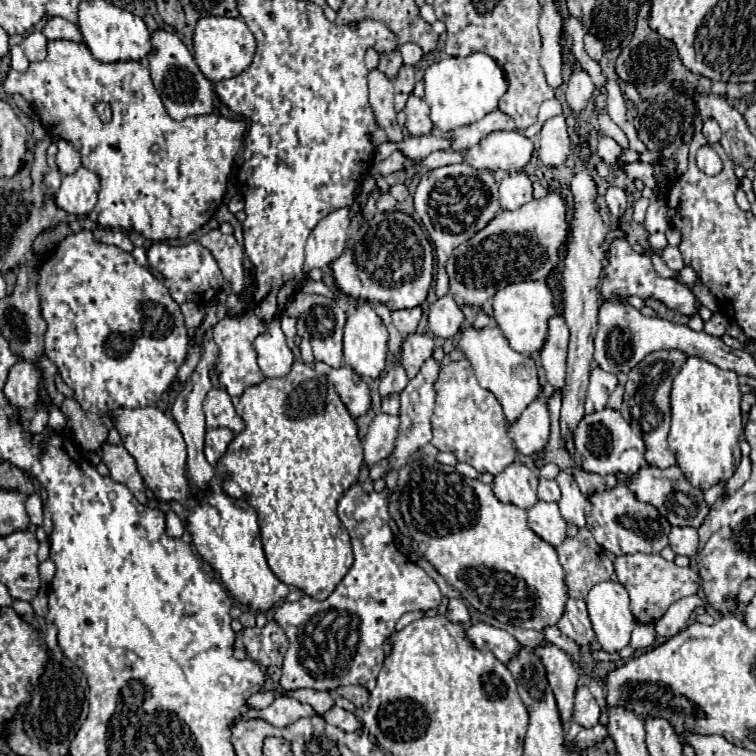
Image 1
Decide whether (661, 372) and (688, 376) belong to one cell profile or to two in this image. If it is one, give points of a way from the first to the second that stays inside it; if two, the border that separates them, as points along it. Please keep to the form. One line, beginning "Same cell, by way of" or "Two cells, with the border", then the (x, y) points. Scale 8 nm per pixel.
Two cells, with the border (675, 455), (670, 450), (667, 441), (671, 428), (671, 389), (674, 378), (678, 375), (680, 368), (689, 357)

